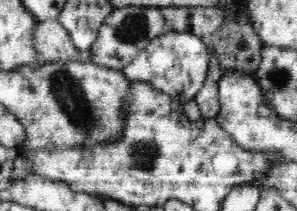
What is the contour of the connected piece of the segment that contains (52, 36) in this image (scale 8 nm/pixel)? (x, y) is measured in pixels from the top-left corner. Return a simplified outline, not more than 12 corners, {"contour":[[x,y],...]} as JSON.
{"contour":[[57,20],[39,23],[32,38],[39,62],[91,63]]}

